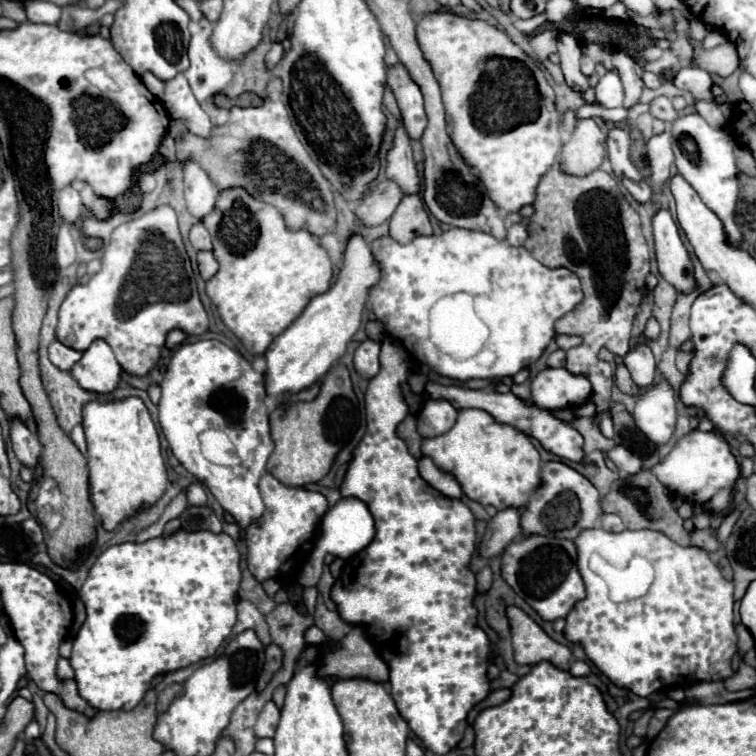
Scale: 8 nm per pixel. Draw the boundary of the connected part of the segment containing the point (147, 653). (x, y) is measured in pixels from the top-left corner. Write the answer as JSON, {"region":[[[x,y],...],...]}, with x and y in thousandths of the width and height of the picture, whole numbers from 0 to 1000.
{"region":[[[235,702],[228,710],[206,710],[193,718],[143,724],[122,747],[103,787],[114,800],[114,821],[98,845],[93,877],[106,919],[132,940],[177,938],[209,890],[280,869],[312,824],[310,784],[315,774],[317,734],[299,705]]]}

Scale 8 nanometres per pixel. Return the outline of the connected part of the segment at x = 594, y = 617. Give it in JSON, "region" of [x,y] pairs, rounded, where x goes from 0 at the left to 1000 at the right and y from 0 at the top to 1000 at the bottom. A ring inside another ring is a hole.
{"region":[[[772,700],[759,713],[765,726],[765,755],[775,771],[775,790],[765,795],[749,813],[746,840],[751,848],[772,856],[775,866],[786,880],[817,909],[825,909],[847,922],[857,922],[868,914],[884,914],[889,909],[910,911],[921,901],[958,901],[968,888],[968,869],[974,864],[974,837],[971,837],[971,776],[960,769],[952,753],[939,742],[937,731],[926,724],[894,721],[886,710],[873,702],[823,702],[807,705],[799,700]],[[783,731],[804,739],[836,739],[841,734],[857,739],[865,750],[865,769],[852,790],[812,798],[804,790],[804,774],[791,763],[778,742]]]}

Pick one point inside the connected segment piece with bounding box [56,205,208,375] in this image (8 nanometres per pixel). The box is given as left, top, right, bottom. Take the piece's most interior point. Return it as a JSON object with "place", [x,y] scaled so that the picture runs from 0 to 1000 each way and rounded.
{"place":[193,381]}

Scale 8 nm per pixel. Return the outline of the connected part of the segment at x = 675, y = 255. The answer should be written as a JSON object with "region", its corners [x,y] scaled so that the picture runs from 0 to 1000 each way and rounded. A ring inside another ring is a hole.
{"region":[[[873,276],[862,287],[865,298],[865,321],[873,364],[897,385],[915,388],[921,382],[918,351],[899,316],[899,306],[886,284],[886,279]]]}

